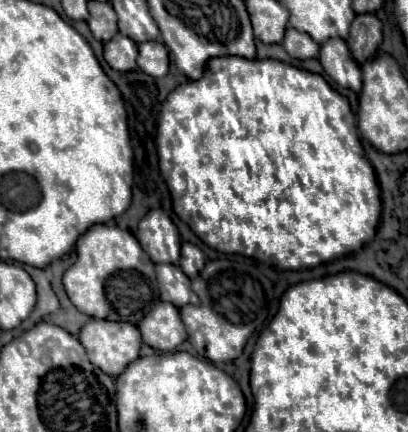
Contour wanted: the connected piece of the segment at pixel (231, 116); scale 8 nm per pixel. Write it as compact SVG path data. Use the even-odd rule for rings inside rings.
M236 56L212 58L206 74L200 80L176 86L164 100L160 120L158 120L156 148L158 148L160 172L172 194L174 212L192 228L192 232L204 244L224 254L244 254L272 266L276 260L276 268L282 268L282 270L304 270L304 268L314 268L328 260L346 256L350 252L356 252L360 250L360 246L370 242L376 234L380 208L382 208L380 188L378 188L374 168L370 160L364 156L364 148L358 140L358 128L356 128L354 114L350 110L350 104L342 94L330 88L330 84L322 76L312 74L308 70L300 70L278 60L246 60Z

